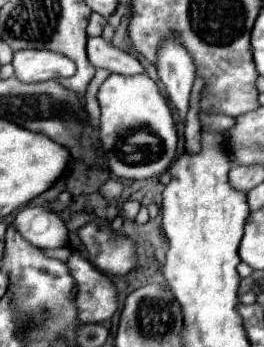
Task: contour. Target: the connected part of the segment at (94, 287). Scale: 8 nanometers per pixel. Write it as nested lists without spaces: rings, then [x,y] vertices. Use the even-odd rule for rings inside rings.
[[[72,253],[68,259],[70,273],[76,281],[76,307],[82,323],[104,323],[118,311],[118,291],[110,277],[94,269],[80,253]]]

